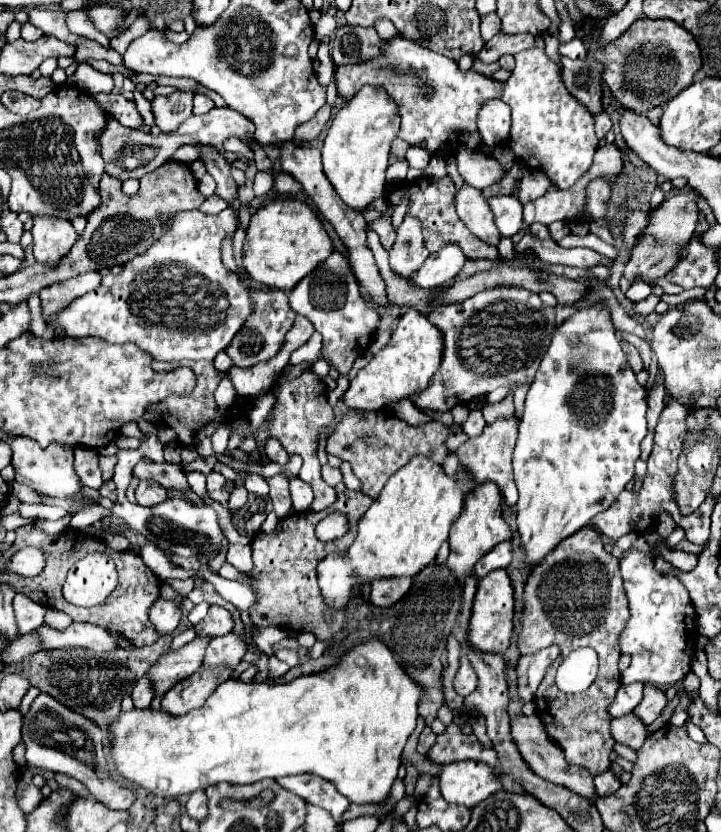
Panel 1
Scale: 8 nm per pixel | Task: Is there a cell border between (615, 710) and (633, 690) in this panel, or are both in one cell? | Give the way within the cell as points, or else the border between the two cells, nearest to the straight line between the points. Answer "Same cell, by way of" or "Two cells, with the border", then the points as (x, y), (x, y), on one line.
Same cell, by way of (633, 701)

